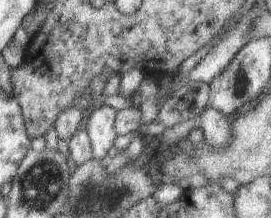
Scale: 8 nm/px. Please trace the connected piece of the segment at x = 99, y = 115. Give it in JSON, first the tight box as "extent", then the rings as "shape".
{"extent":[84,105,117,160],"shape":[[[104,105],[100,108],[92,108],[87,113],[90,117],[84,127],[91,140],[93,157],[98,160],[107,160],[106,153],[114,145],[116,131],[114,130],[117,110]]]}

